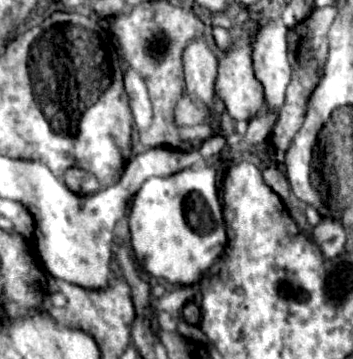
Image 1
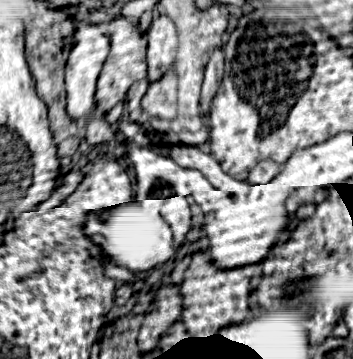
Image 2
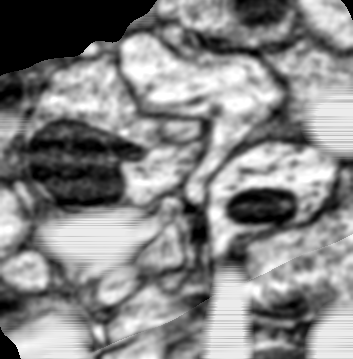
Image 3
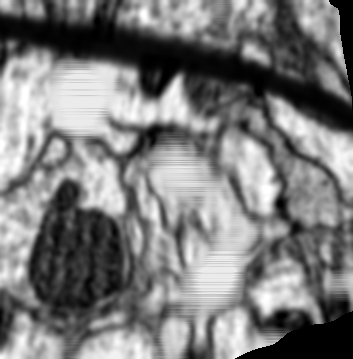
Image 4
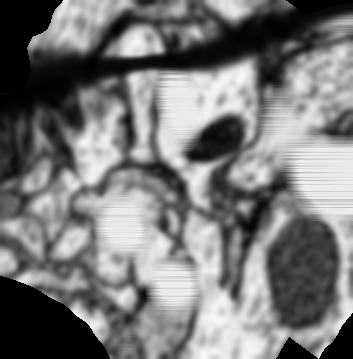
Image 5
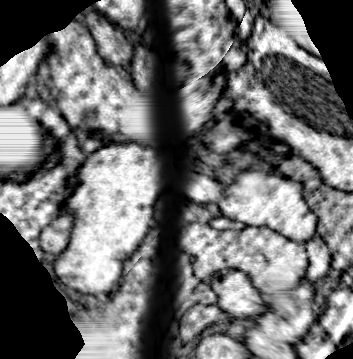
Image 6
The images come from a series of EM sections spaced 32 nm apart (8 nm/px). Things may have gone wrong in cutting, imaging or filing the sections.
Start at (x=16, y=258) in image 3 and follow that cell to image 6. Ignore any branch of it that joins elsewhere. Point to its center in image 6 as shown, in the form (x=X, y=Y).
(x=217, y=351)

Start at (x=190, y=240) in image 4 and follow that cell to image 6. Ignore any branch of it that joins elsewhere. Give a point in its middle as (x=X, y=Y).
(x=239, y=300)

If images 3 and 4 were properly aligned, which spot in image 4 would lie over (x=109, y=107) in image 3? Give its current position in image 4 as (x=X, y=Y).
(x=19, y=211)

